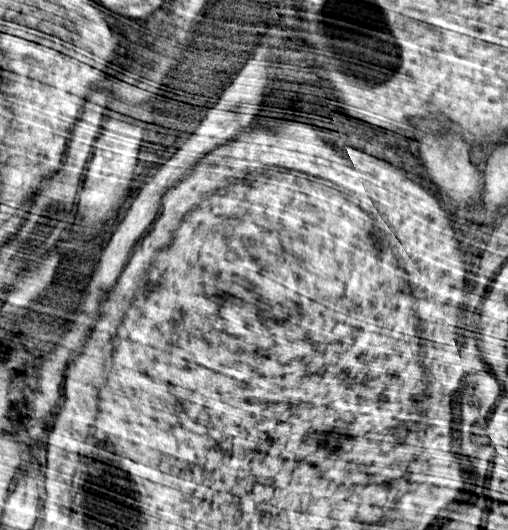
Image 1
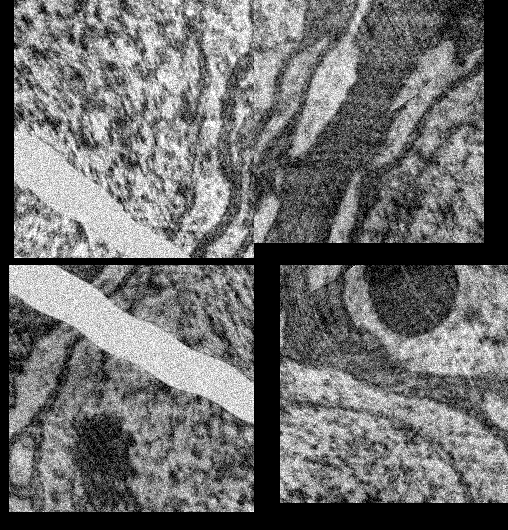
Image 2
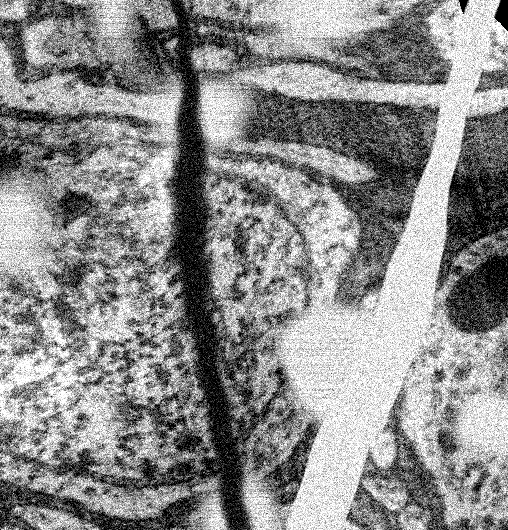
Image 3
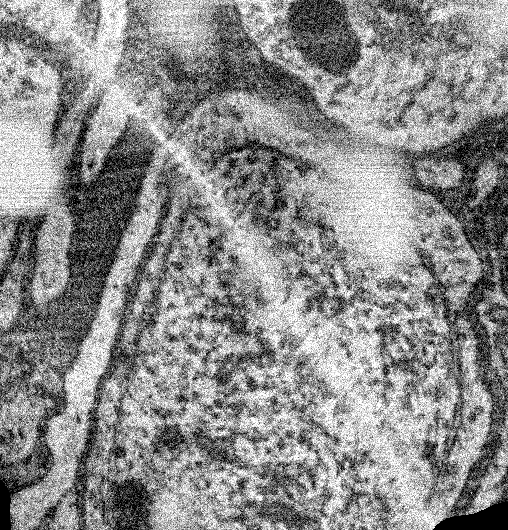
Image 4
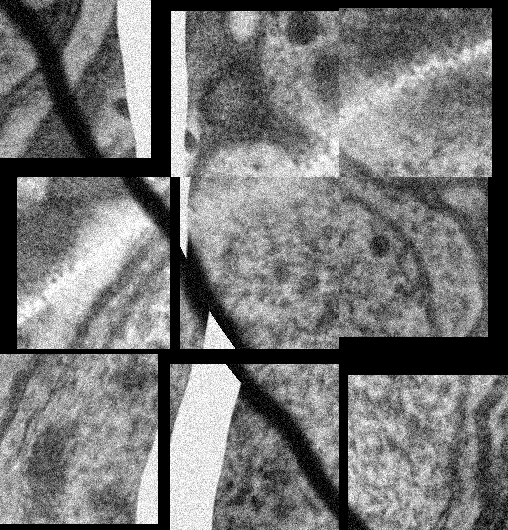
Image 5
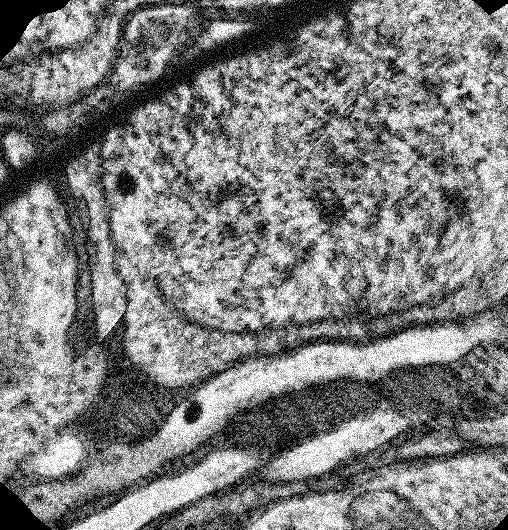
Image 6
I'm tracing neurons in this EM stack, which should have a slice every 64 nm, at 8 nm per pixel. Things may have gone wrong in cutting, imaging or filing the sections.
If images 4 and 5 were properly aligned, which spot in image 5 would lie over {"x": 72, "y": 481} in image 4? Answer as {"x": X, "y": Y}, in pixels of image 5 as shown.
{"x": 3, "y": 403}

